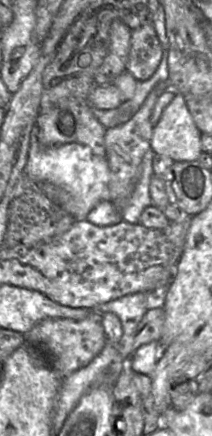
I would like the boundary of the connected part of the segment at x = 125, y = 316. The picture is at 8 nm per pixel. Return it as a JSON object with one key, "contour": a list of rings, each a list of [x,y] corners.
{"contour":[[[143,292],[119,297],[107,303],[100,304],[93,309],[93,312],[98,312],[100,314],[112,312],[118,316],[123,329],[123,335],[120,342],[122,342],[125,337],[133,334],[146,311],[147,297],[146,293]]]}

